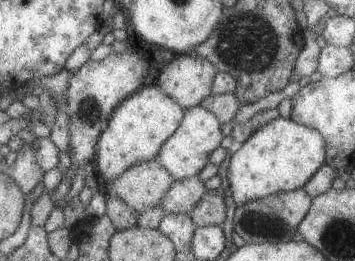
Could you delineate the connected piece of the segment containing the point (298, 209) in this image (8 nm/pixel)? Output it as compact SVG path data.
M304 187L298 191L284 192L279 195L271 195L246 205L238 206L234 218L234 231L238 231L245 241L261 244L279 244L290 242L298 232L300 226L314 205L314 197Z

